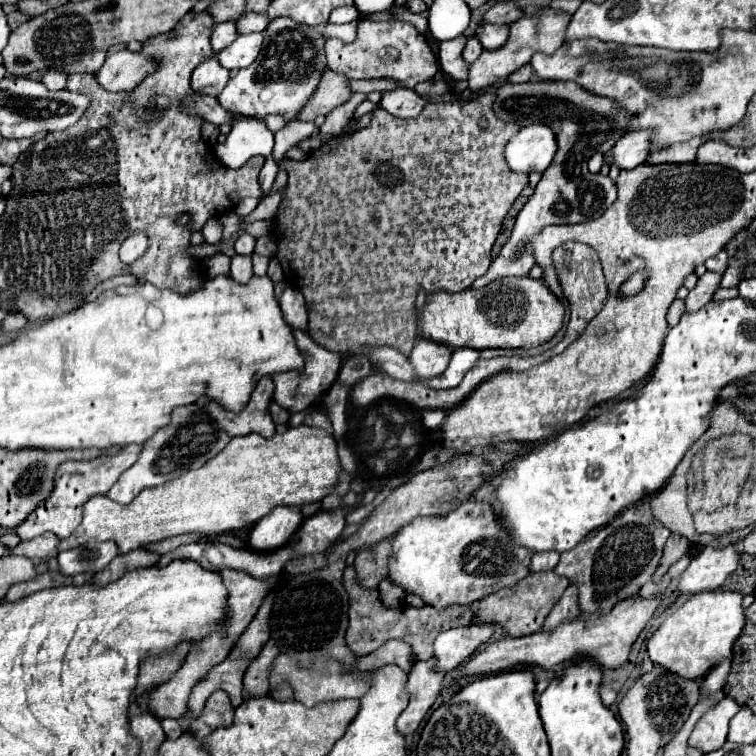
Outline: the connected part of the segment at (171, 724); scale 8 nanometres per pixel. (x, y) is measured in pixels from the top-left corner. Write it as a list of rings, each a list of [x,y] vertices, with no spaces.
[[[164,719],[162,727],[164,727],[164,733],[166,733],[168,739],[178,739],[182,735],[182,727],[174,719]]]

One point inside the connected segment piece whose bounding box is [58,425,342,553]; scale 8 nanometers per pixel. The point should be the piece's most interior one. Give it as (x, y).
(251, 475)

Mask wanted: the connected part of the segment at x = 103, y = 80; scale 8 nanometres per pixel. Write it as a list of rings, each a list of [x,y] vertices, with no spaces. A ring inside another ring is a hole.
[[[124,49],[106,57],[102,69],[96,73],[96,81],[106,91],[130,91],[150,71],[154,71],[152,59],[144,57],[144,53]]]

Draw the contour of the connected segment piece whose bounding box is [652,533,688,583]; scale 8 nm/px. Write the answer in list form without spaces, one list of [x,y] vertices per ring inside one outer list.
[[[672,533],[672,535],[670,535],[670,539],[668,539],[668,543],[666,543],[666,547],[664,547],[664,555],[662,555],[660,567],[656,569],[656,573],[654,573],[652,581],[654,581],[654,583],[658,583],[658,581],[662,579],[662,575],[666,575],[668,567],[670,567],[672,563],[676,563],[676,561],[686,553],[686,551],[688,551],[688,541],[686,541],[686,537]]]

